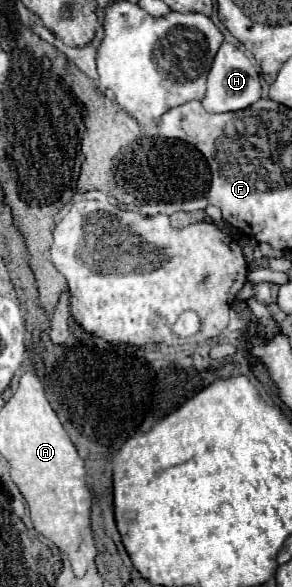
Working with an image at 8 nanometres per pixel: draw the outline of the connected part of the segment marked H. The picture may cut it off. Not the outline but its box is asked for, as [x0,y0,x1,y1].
[201,42,261,112]

